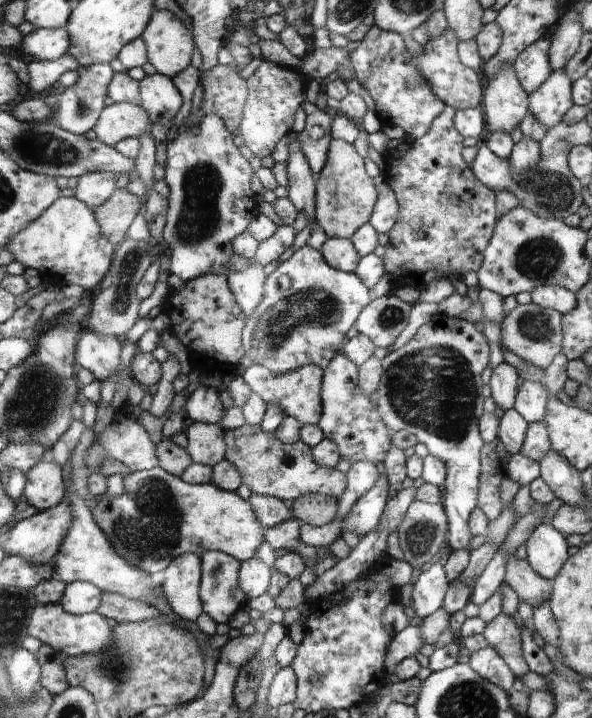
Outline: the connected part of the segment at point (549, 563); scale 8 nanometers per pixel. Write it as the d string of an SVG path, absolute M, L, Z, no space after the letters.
M549 523L533 528L525 543L528 564L546 580L553 581L570 558L564 536Z

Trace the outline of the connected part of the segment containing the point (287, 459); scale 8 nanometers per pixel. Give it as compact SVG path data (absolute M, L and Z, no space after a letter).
M244 423L240 428L225 431L225 459L238 469L242 482L252 493L282 500L291 505L302 495L322 494L337 500L348 488L347 474L338 468L322 467L313 457L313 447L306 446L301 440L283 443L277 435L262 430L261 424Z

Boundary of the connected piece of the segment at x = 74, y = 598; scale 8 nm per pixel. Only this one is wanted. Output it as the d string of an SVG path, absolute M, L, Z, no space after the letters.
M76 581L67 586L67 591L62 604L75 615L98 613L102 606L104 591L96 584L86 581Z

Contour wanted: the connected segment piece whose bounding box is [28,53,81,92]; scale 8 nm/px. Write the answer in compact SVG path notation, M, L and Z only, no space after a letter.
M70 53L54 61L31 59L28 65L28 72L31 78L28 88L34 92L44 92L52 84L56 84L66 72L70 72L70 70L78 71L80 67L80 62Z

